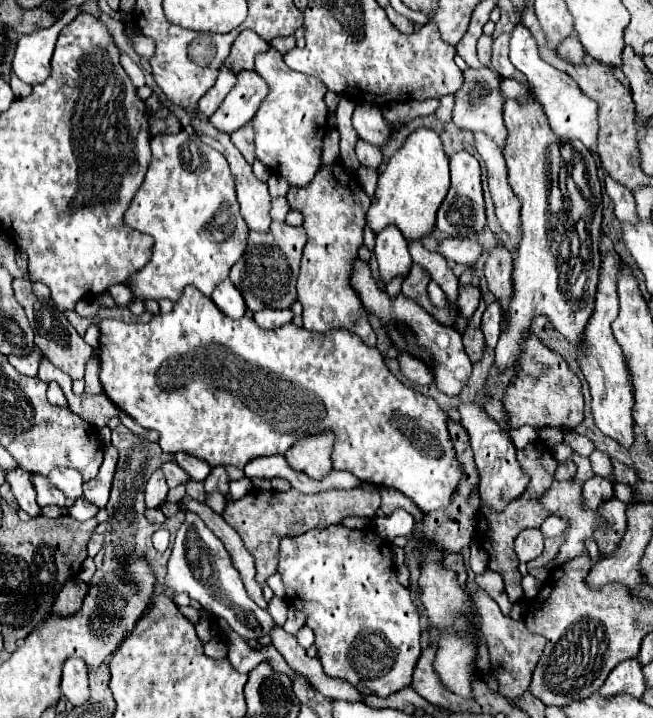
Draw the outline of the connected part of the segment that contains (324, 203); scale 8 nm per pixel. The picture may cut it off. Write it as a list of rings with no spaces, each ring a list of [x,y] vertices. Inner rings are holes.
[[[340,162],[320,168],[308,186],[290,188],[286,198],[290,202],[290,208],[300,210],[304,214],[302,226],[308,234],[298,278],[298,302],[304,308],[304,328],[310,332],[328,332],[344,328],[348,332],[358,334],[362,342],[370,348],[376,348],[376,334],[368,324],[368,316],[360,304],[360,298],[350,288],[352,258],[362,246],[362,228],[366,224],[370,198],[364,194],[356,176],[346,174],[342,170]]]

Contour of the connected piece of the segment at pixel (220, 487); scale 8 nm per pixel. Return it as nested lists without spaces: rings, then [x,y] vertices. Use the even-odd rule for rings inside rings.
[[[222,466],[212,468],[210,476],[204,480],[204,490],[206,490],[206,494],[212,494],[212,492],[220,492],[224,496],[228,494],[228,476]]]

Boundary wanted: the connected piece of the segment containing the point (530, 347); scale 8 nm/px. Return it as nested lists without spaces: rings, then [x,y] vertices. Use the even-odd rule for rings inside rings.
[[[528,334],[524,342],[524,354],[516,366],[516,380],[506,388],[504,408],[510,416],[510,426],[520,428],[524,424],[540,430],[546,426],[554,426],[560,430],[572,430],[584,418],[584,398],[580,380],[570,372],[562,356],[548,350],[544,344],[538,342],[536,336]]]

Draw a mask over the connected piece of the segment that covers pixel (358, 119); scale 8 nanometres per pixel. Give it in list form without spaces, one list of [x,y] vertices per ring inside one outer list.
[[[358,104],[352,115],[352,126],[360,140],[382,146],[390,138],[390,124],[384,120],[378,106]]]

